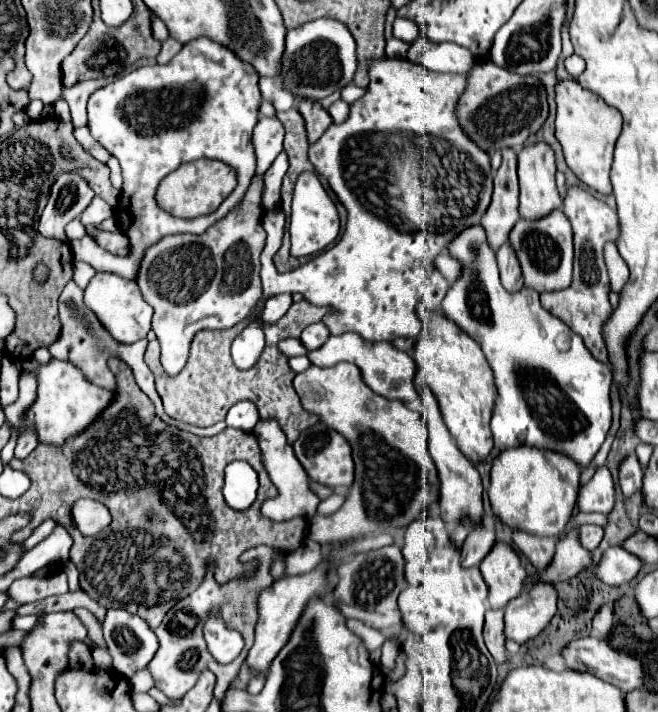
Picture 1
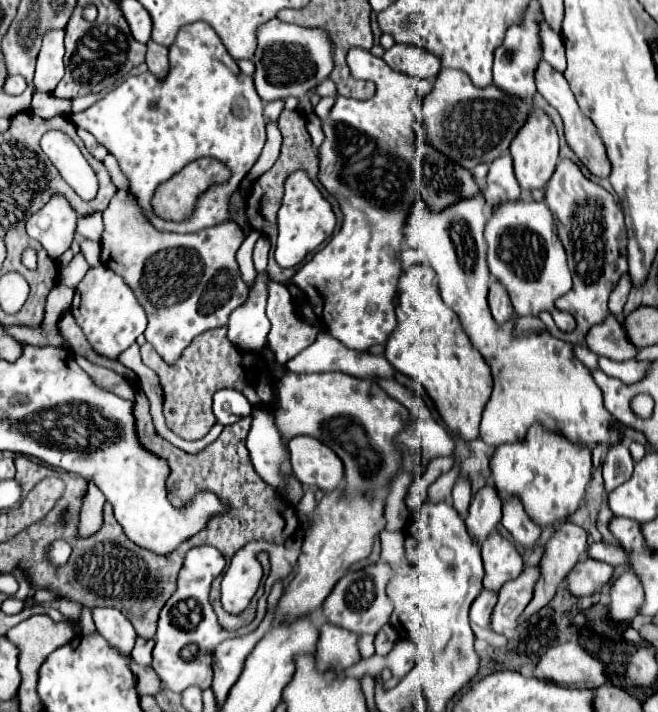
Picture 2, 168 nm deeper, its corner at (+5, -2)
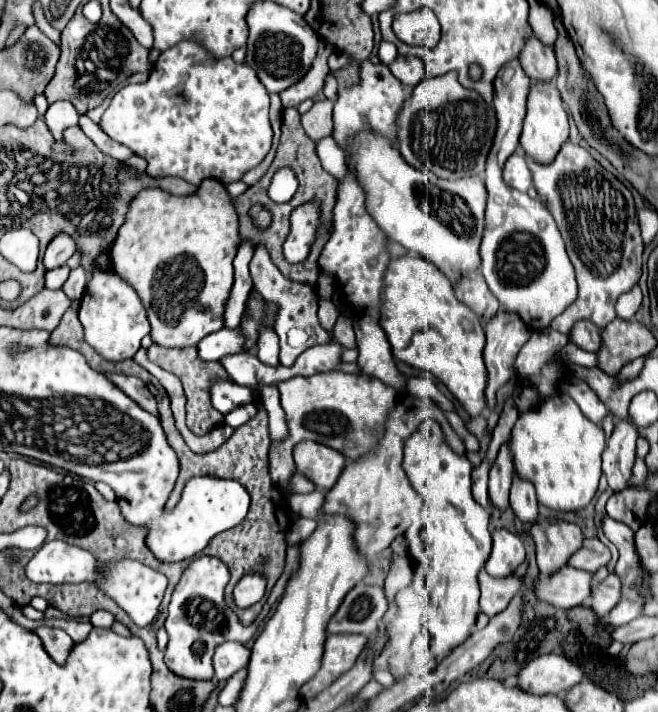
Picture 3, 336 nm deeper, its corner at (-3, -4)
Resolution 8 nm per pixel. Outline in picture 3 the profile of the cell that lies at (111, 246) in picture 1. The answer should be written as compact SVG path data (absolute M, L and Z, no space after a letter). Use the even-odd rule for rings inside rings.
M203 180L199 194L193 196L173 196L159 188L145 188L139 192L131 202L131 212L119 230L111 254L115 272L135 288L147 310L155 344L167 348L197 346L201 338L223 328L223 304L233 284L233 258L237 254L237 246L237 214L231 204L231 196L219 180Z

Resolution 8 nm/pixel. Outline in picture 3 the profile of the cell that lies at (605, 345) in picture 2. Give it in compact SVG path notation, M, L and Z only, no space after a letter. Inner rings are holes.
M579 320L569 332L569 340L587 352L599 350L599 326L593 326L589 320Z

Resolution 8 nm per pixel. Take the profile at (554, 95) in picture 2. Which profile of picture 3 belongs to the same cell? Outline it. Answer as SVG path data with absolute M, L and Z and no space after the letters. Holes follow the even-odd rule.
M529 36L525 40L517 58L531 80L551 80L555 76L555 52L537 36Z

